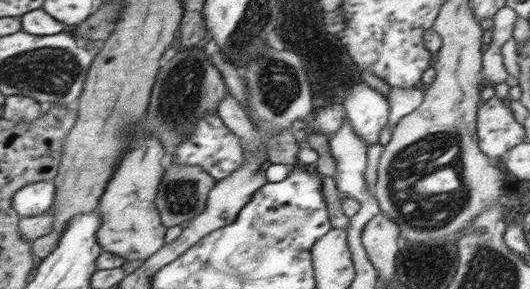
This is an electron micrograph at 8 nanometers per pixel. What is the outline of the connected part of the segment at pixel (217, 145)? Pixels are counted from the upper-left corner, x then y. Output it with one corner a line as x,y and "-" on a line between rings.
204,112
198,119
198,125
194,133
188,139
182,140
172,152
172,163
176,165
197,165
208,175
214,177
214,181
220,181
236,171
243,162
243,147
240,139
224,125
217,112

